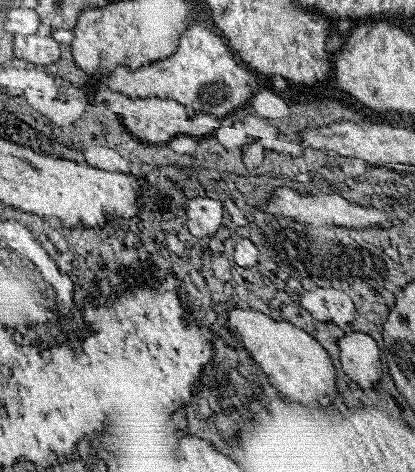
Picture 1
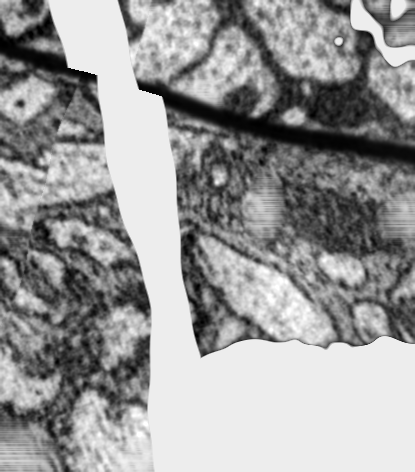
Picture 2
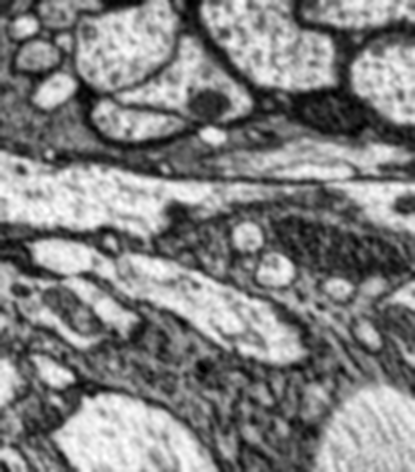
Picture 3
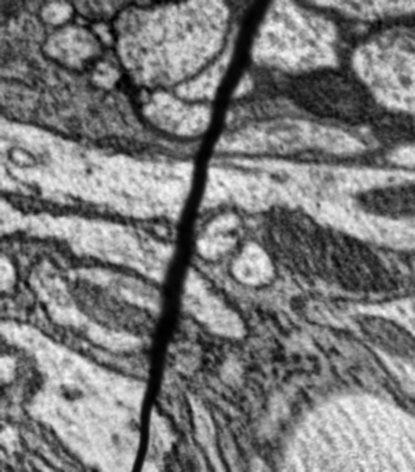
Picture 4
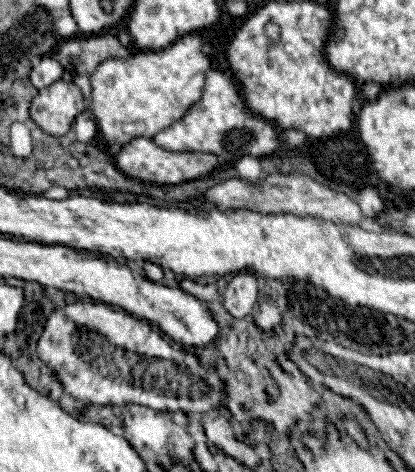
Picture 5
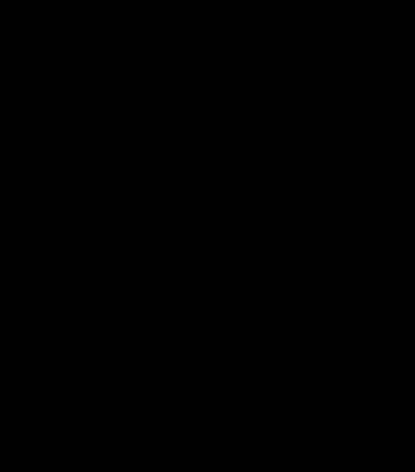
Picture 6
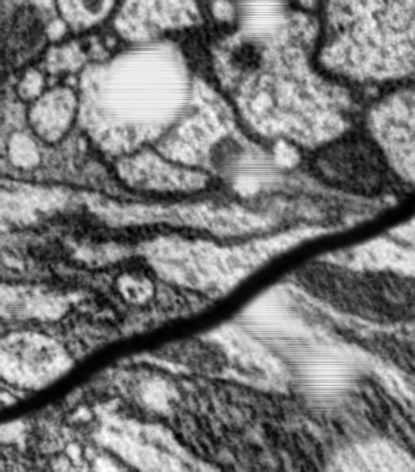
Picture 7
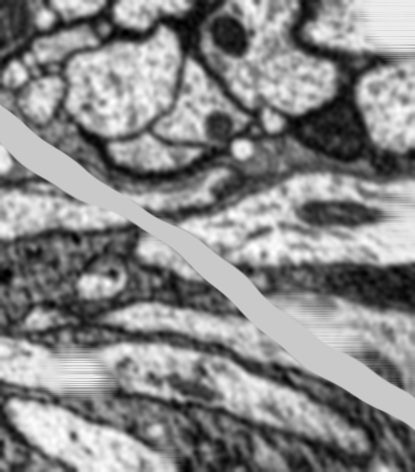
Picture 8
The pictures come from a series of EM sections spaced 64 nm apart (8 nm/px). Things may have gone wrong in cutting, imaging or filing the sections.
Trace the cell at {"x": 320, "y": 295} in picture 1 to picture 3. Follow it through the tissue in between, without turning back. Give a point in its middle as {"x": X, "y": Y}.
{"x": 341, "y": 290}

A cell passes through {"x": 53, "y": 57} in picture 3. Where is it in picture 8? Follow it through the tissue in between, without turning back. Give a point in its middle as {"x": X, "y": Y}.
{"x": 40, "y": 100}

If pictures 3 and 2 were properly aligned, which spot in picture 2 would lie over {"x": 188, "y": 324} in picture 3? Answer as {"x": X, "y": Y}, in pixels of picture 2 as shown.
{"x": 201, "y": 286}

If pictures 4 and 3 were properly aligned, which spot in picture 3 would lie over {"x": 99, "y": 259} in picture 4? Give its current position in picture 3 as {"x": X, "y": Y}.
{"x": 56, "y": 273}

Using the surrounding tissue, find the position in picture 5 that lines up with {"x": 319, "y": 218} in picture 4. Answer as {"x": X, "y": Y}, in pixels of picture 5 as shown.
{"x": 328, "y": 278}

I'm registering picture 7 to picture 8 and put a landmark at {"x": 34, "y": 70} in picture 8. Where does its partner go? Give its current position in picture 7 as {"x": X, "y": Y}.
{"x": 46, "y": 84}

